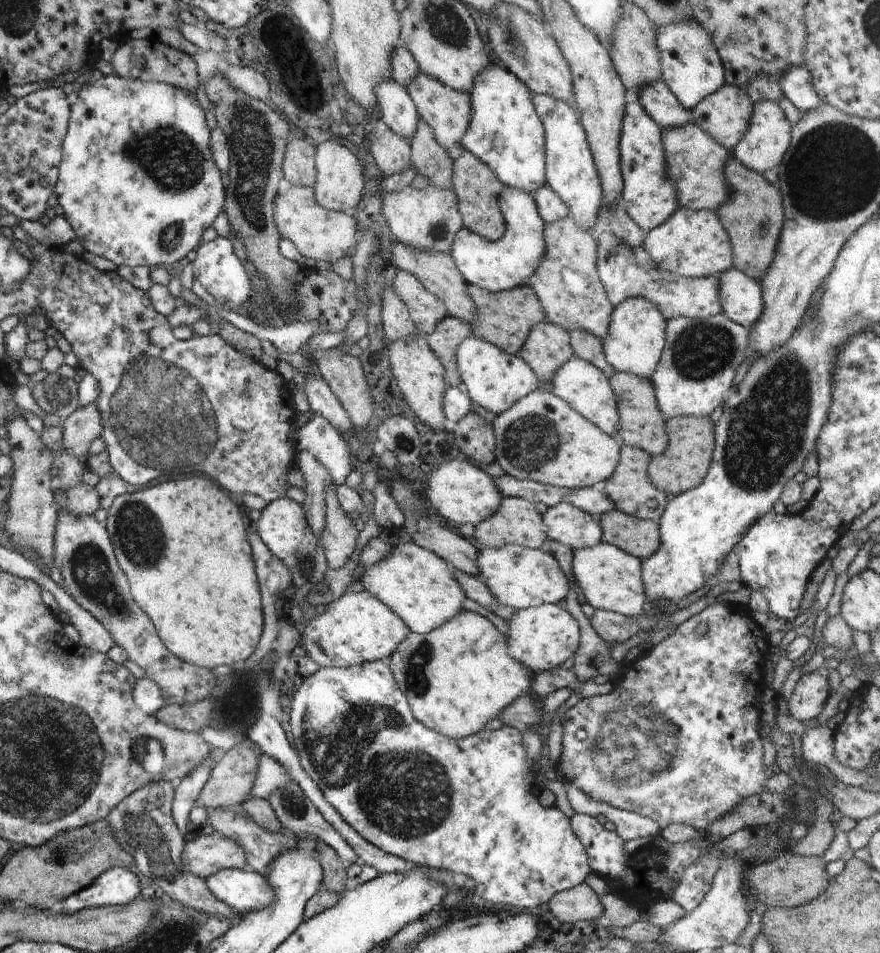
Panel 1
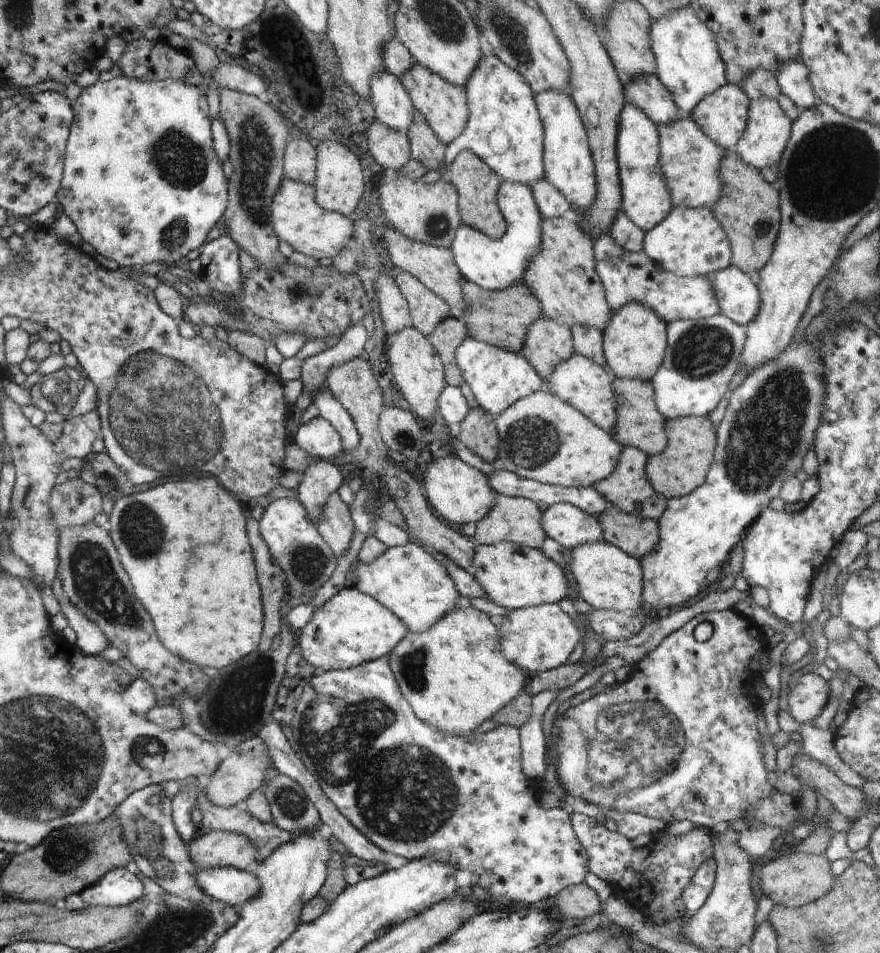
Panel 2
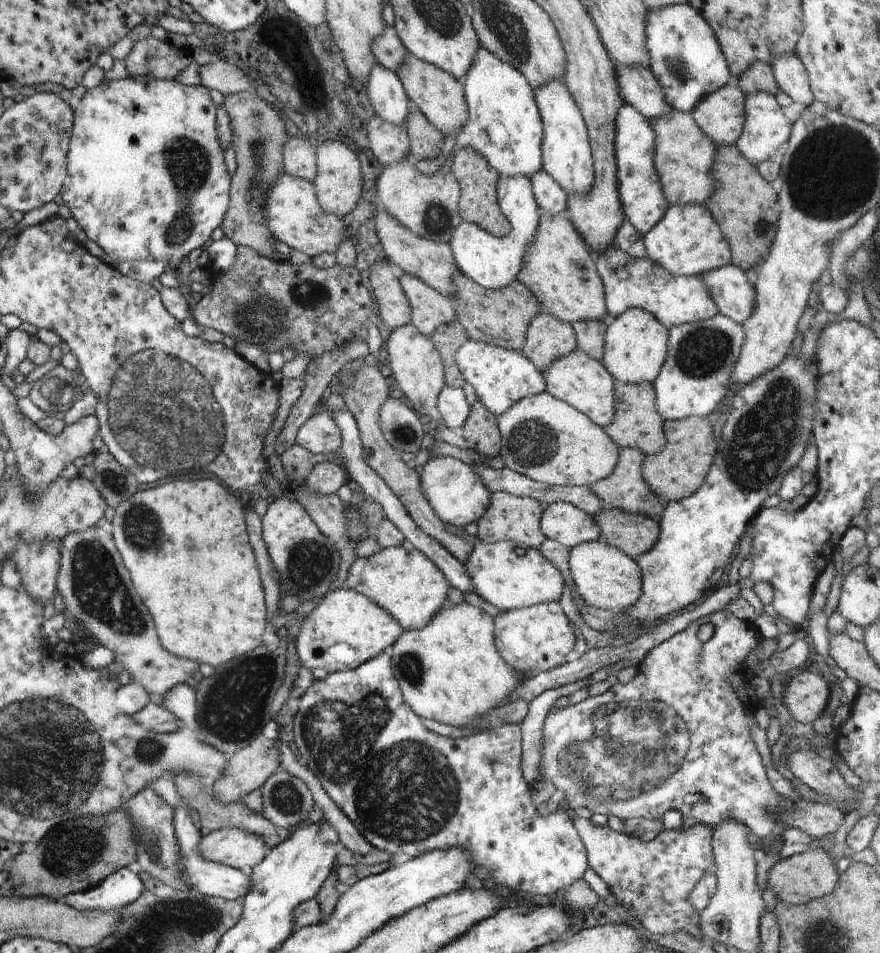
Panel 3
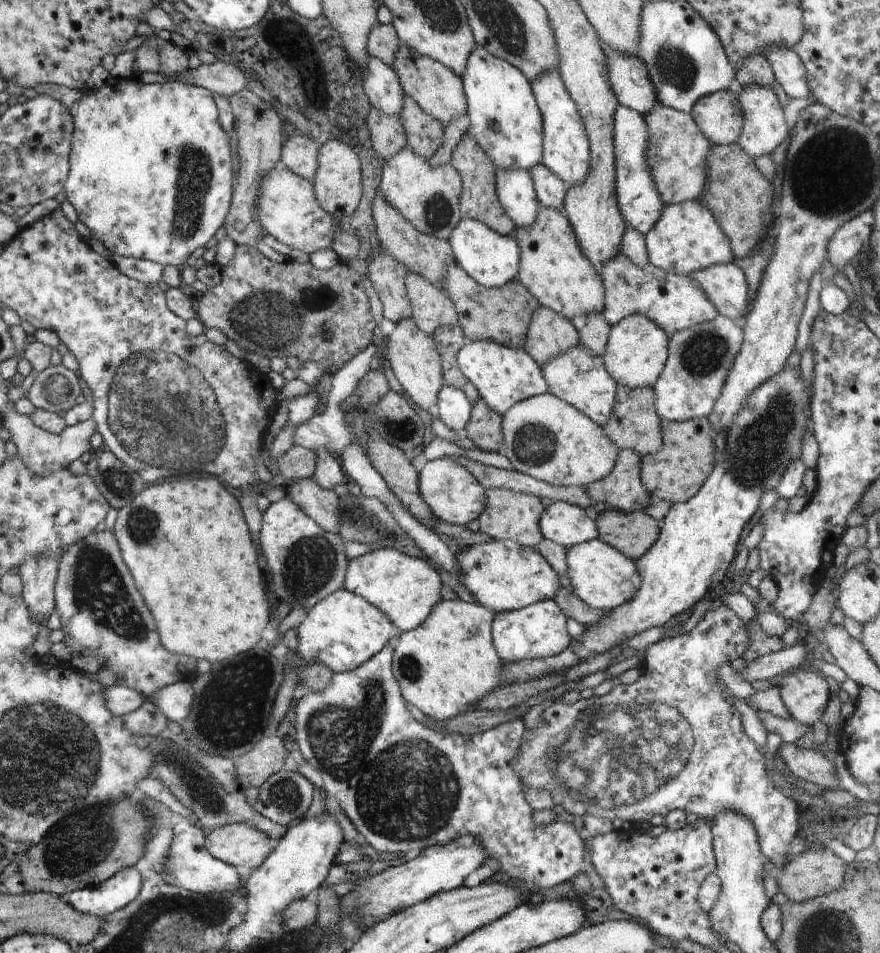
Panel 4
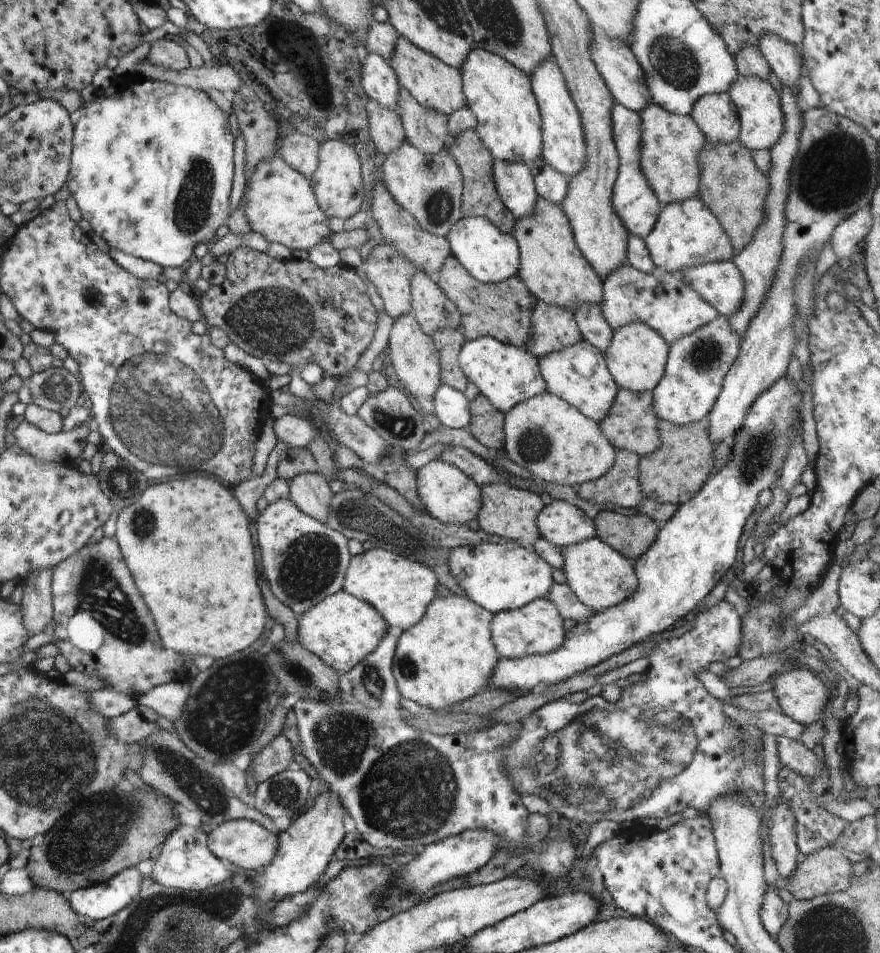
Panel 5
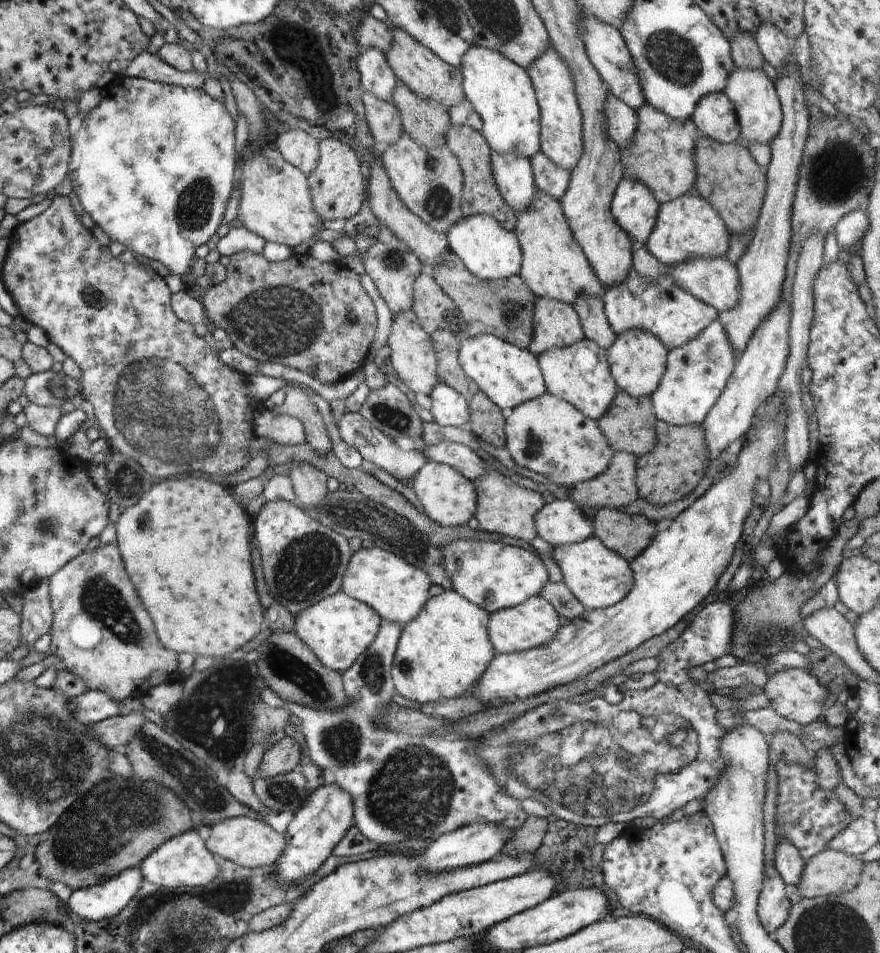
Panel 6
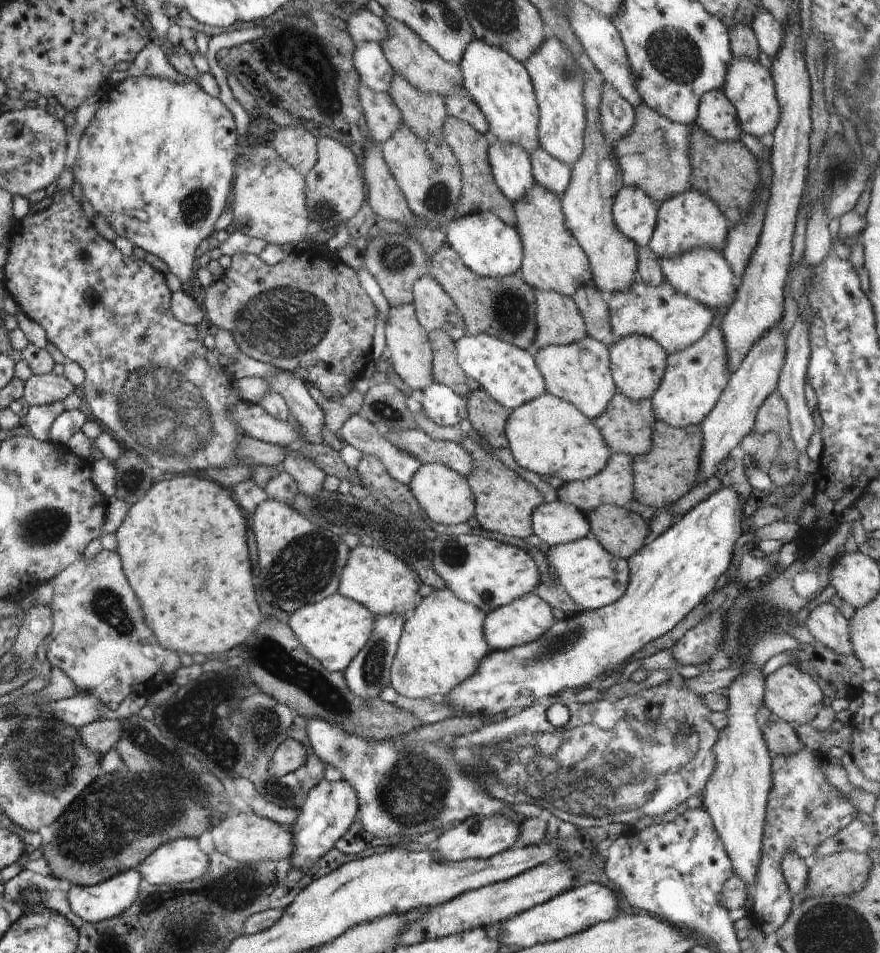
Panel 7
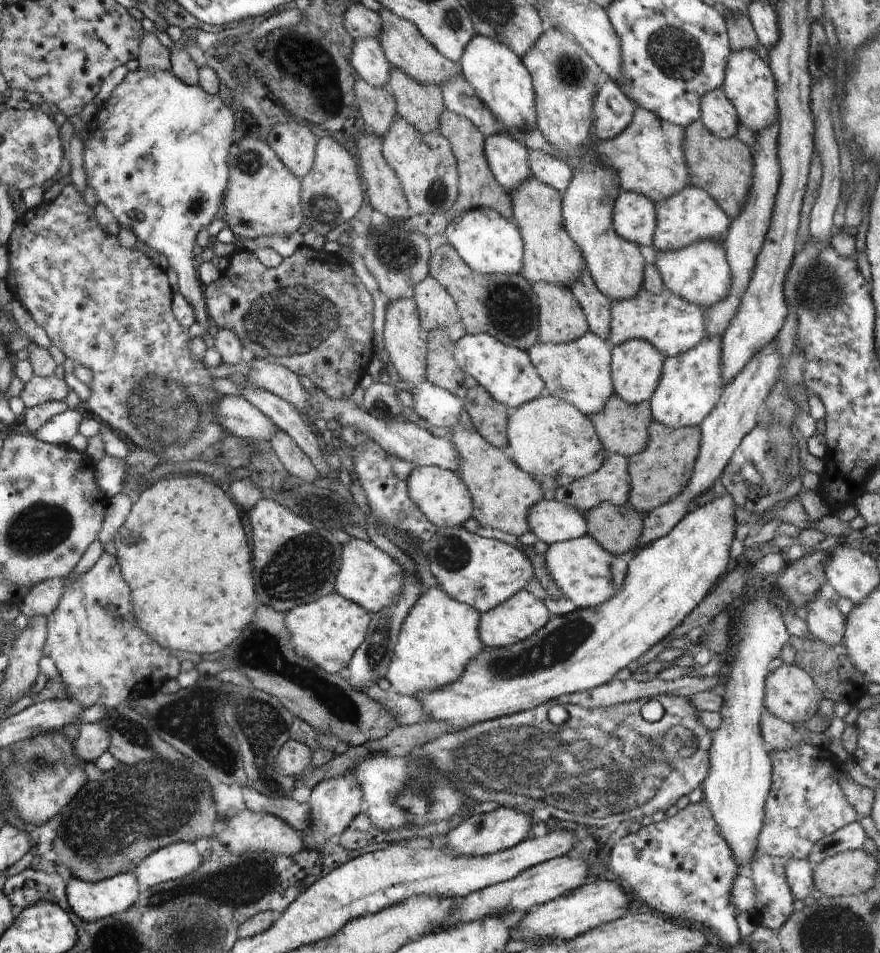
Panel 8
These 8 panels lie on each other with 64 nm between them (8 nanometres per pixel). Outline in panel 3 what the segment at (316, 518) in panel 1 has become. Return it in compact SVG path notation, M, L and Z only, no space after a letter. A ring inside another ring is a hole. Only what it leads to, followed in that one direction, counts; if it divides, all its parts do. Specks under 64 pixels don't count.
M323 461L314 466L308 478L303 482L303 486L308 492L316 492L320 496L336 493L336 490L349 482L346 474L347 472L340 465Z

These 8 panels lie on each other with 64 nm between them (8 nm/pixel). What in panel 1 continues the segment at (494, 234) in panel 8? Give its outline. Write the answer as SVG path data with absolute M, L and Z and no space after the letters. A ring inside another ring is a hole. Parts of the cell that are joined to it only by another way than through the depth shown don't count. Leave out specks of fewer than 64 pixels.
M506 186L500 192L499 203L506 227L504 236L500 240L492 242L474 232L470 232L468 228L463 226L456 232L450 252L466 284L474 284L474 286L488 290L488 292L504 292L518 286L526 285L528 278L536 272L536 268L540 266L540 262L542 262L542 258L546 254L544 232L547 230L547 225L538 212L534 197L528 194L528 192L524 192L524 190Z

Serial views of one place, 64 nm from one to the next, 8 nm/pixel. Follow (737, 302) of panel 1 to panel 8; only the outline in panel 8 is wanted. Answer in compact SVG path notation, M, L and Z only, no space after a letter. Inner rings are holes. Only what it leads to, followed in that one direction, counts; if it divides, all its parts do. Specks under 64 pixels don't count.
M717 238L698 240L682 246L678 250L656 250L655 265L665 287L682 300L693 302L703 308L715 305L730 294L732 273L726 256L723 242Z

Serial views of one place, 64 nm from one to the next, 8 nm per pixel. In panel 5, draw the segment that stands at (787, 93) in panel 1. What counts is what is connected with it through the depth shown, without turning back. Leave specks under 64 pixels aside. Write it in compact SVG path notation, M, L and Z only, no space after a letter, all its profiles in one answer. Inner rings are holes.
M771 33L764 34L760 38L758 48L781 84L794 88L794 92L799 94L802 60L798 55L797 47Z

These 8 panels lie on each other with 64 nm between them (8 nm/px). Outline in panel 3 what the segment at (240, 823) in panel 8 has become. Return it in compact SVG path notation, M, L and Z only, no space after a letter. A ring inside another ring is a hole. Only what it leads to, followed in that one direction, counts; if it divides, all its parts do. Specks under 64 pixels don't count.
M222 828L204 833L198 852L202 858L220 862L237 869L254 868L269 852L262 836L250 834L242 828Z

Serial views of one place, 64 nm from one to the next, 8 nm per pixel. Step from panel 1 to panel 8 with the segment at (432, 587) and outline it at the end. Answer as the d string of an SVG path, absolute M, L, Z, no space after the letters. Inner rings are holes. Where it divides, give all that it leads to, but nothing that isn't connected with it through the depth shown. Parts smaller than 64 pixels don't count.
M352 538L351 541L342 544L340 570L334 584L334 592L342 598L359 604L372 614L396 602L402 594L402 588L404 588L402 566L387 553L378 549L374 543Z

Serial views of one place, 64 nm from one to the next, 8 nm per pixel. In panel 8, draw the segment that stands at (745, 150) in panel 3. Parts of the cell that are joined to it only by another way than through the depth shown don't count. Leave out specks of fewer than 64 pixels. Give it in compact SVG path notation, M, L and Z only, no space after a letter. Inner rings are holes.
M752 48L731 50L724 70L722 90L736 109L739 122L755 133L772 126L778 117L776 84L772 70L758 52Z

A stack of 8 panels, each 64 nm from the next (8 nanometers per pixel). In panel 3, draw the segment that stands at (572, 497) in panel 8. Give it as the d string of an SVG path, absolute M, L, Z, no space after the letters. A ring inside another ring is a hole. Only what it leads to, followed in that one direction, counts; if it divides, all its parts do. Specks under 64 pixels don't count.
M624 447L623 449L619 449L619 451L619 459L615 470L610 473L610 476L592 484L590 486L592 492L594 492L598 500L603 502L603 506L606 509L619 508L624 512L644 514L644 516L658 519L661 512L665 509L666 503L660 500L660 498L648 488L648 484L646 484L644 478L642 478L642 464L646 455L641 450L630 447Z

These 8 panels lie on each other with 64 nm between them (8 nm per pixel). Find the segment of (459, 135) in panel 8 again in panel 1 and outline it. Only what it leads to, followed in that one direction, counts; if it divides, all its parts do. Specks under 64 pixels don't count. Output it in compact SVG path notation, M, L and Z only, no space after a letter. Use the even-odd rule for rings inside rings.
M461 151L460 156L453 161L452 188L457 196L463 226L486 240L492 242L500 240L506 230L499 203L500 192L505 186L498 180L494 171L471 152Z

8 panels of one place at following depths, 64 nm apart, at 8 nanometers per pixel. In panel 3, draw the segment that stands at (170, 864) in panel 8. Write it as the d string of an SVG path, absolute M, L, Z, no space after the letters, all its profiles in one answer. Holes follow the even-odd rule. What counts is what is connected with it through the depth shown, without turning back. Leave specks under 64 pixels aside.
M180 800L178 806L173 809L174 832L176 833L176 840L178 840L180 854L182 854L182 864L184 864L184 870L182 870L184 882L188 884L190 891L207 897L220 897L224 900L236 900L236 898L245 897L250 890L250 877L243 874L240 869L226 866L220 862L212 862L212 860L206 860L200 856L198 844L200 844L204 832L198 830L196 825L192 823L190 812L188 812L189 808L184 800Z

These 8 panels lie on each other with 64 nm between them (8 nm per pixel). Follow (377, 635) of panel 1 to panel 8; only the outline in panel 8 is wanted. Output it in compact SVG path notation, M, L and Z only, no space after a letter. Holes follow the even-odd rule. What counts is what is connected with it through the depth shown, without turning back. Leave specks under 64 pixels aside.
M330 592L314 602L298 605L285 614L286 628L290 632L290 644L302 658L318 665L330 674L343 673L352 655L365 640L370 616L365 608Z

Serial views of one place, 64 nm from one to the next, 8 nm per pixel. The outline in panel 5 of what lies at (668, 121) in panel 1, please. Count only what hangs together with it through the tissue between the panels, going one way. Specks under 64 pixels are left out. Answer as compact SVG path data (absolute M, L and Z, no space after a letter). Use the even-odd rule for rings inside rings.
M592 26L592 60L596 64L597 72L604 79L610 94L612 94L615 102L622 104L626 108L636 112L642 112L650 103L650 92L646 86L644 72L636 60L636 56L632 54L630 47L626 42L622 42L620 38L608 38L600 28ZM729 92L701 96L691 117L710 142L731 143L739 138L740 118Z

